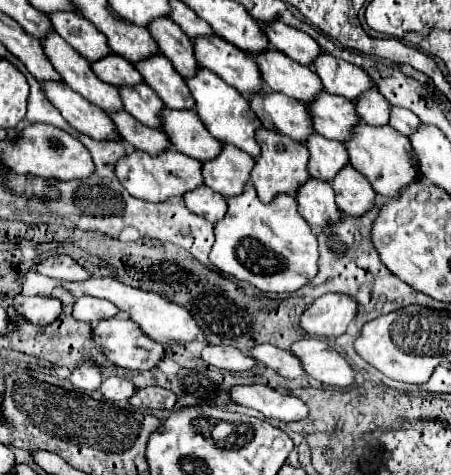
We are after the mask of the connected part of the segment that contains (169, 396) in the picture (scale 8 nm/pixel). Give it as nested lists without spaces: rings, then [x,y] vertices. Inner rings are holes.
[[[151,386],[151,388],[137,390],[129,398],[129,404],[137,406],[137,408],[149,408],[149,410],[157,410],[157,408],[171,410],[175,400],[177,398],[175,398],[175,394],[171,390],[165,390],[165,388],[159,388],[159,386]]]

